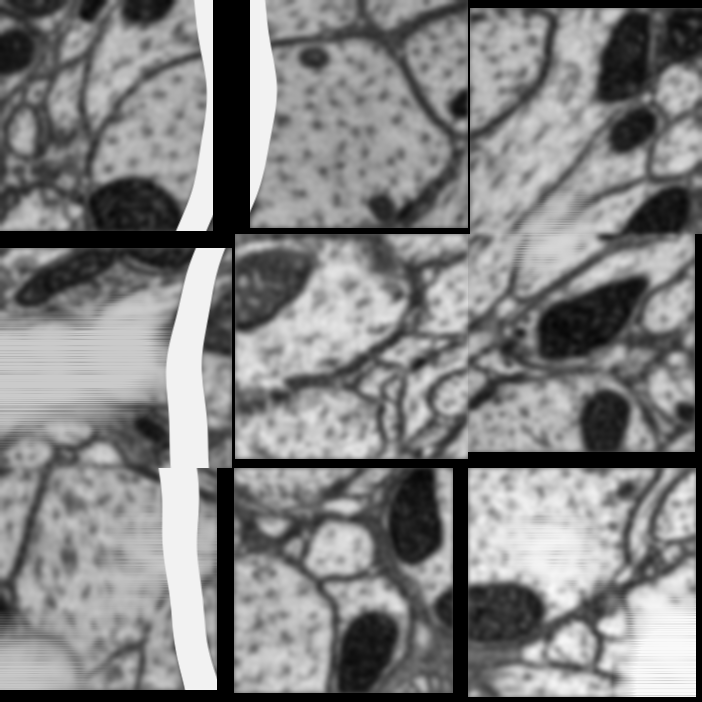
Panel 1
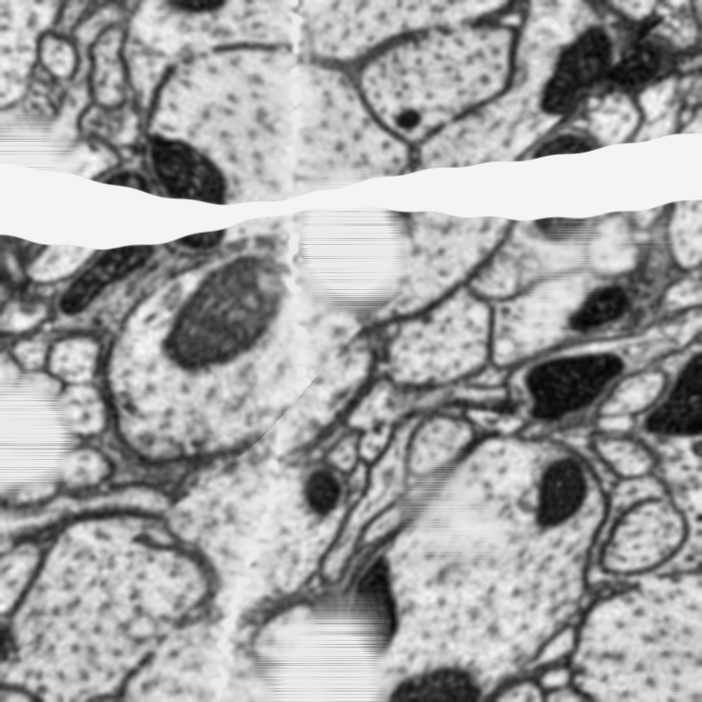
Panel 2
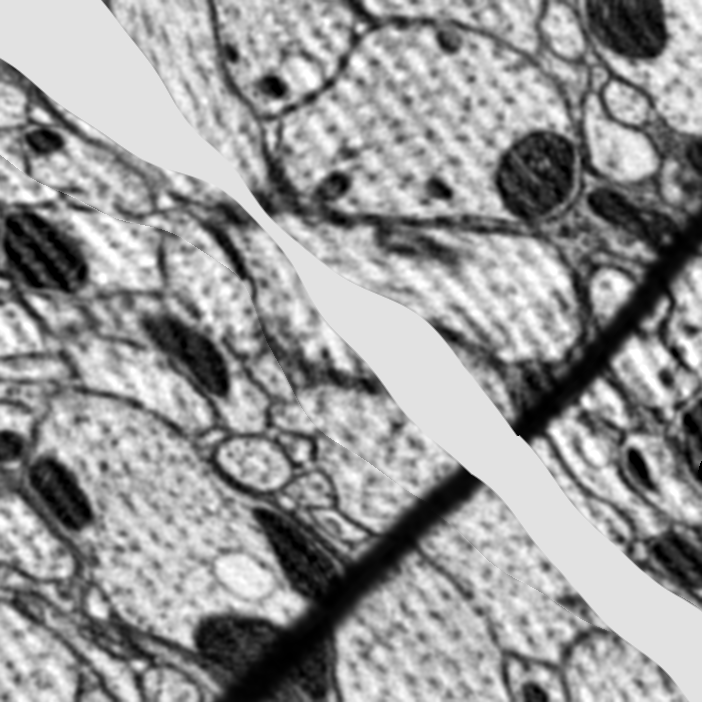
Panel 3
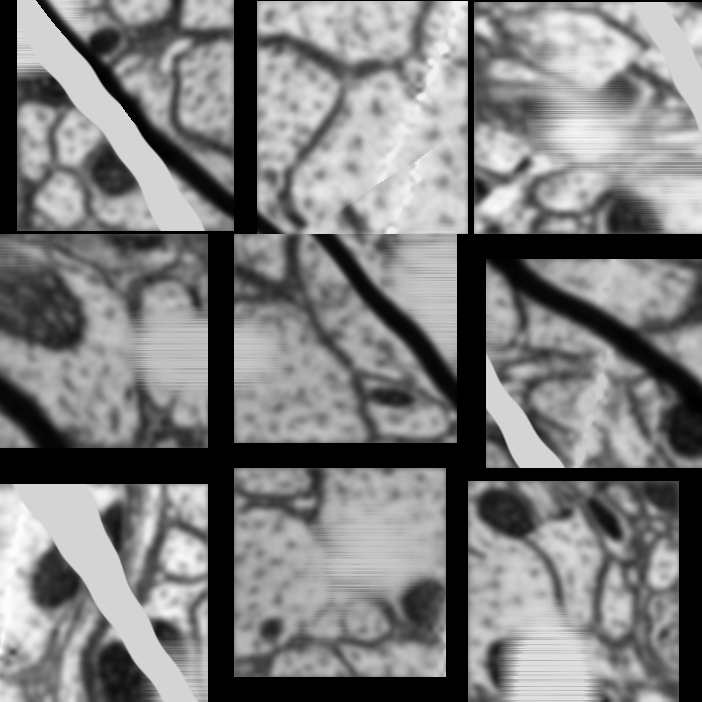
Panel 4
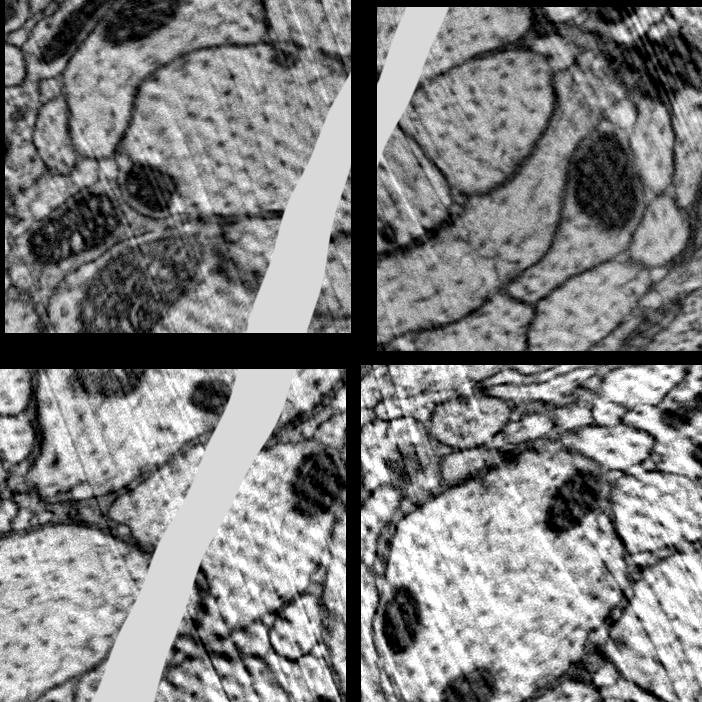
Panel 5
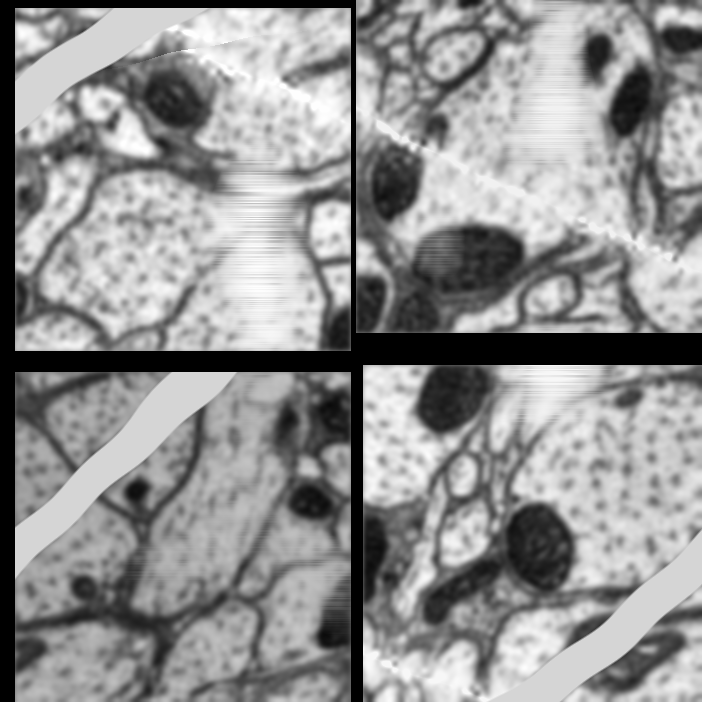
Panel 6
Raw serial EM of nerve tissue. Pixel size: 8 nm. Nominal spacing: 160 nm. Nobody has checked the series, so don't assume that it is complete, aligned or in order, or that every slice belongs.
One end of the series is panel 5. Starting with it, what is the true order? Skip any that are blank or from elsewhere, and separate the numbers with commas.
5, 4, 2, 1, 6, 3

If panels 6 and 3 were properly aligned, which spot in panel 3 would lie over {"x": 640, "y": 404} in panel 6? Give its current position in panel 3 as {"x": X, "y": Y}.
{"x": 434, "y": 52}

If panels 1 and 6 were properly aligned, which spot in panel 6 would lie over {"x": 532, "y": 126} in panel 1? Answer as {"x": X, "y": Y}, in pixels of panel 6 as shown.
{"x": 207, "y": 499}

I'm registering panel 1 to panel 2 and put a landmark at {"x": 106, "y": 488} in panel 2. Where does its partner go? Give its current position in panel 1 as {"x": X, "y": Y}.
{"x": 79, "y": 458}

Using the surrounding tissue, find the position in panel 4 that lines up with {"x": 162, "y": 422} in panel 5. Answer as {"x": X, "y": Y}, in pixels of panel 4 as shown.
{"x": 49, "y": 396}

